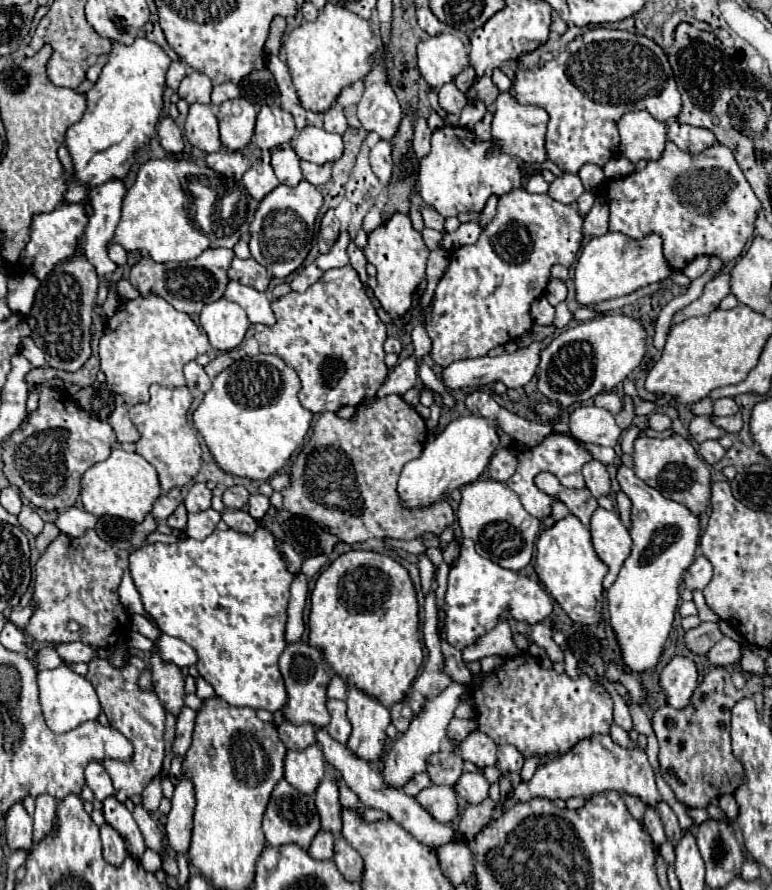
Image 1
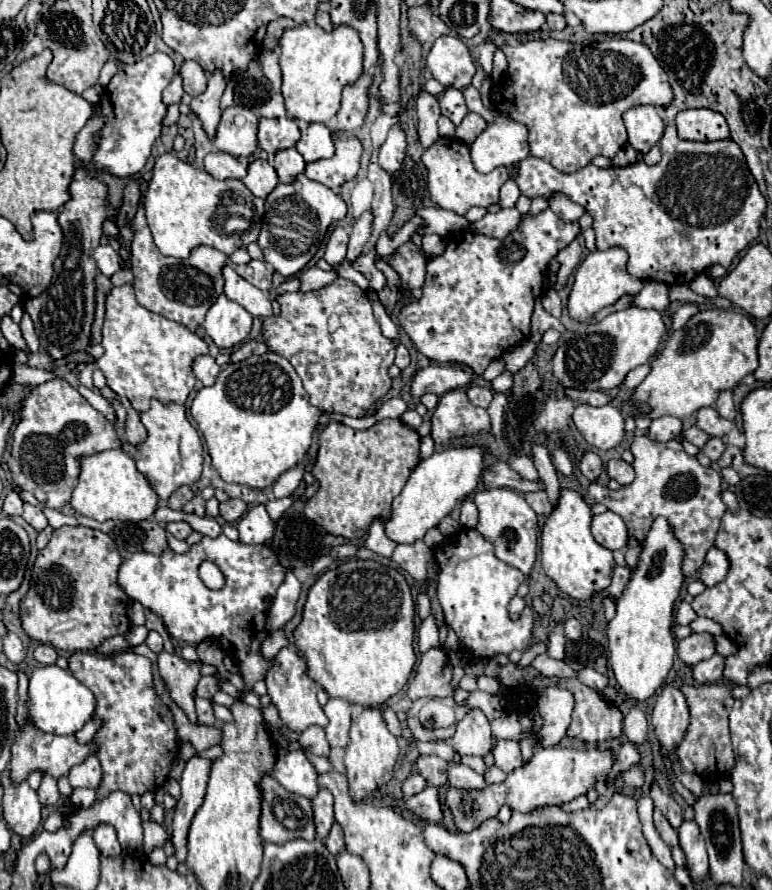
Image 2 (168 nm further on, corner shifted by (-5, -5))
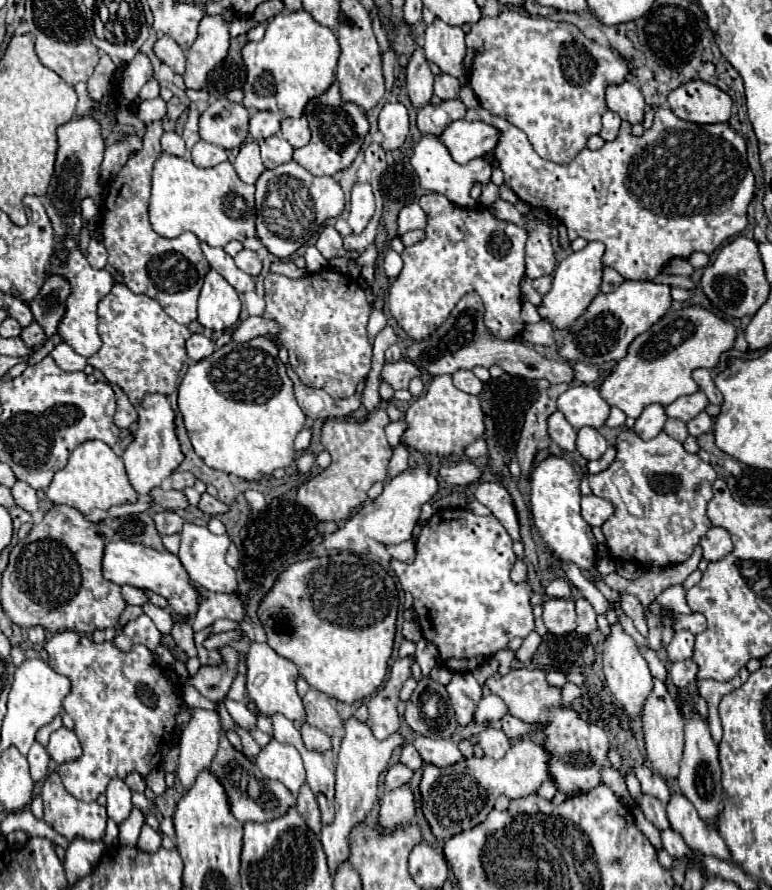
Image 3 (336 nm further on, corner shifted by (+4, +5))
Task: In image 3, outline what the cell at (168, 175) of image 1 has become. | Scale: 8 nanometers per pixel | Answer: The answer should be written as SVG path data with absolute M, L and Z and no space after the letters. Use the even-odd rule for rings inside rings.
M162 152L152 172L150 222L154 232L164 238L176 238L190 230L210 246L226 246L232 240L256 236L254 228L254 186L244 184L230 162L220 162L214 168L198 168L192 160L184 160ZM226 188L236 188L236 210L230 210L224 200ZM246 208L246 212L244 212Z

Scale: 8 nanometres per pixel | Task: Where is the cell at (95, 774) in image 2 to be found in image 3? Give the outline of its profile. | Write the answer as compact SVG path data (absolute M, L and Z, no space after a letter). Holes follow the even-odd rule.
M64 726L58 728L58 730L54 730L54 732L50 734L48 744L46 744L46 750L48 750L48 754L50 754L58 764L68 762L68 760L76 760L76 758L80 758L80 754L82 754L82 748L80 748L80 742L78 742L76 734L74 734L72 730L64 728Z

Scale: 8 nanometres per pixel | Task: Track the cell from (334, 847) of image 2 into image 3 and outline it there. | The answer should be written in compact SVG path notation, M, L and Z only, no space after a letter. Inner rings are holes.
M316 794L316 800L318 800L320 812L322 812L322 824L330 824L332 818L334 818L334 804L332 804L332 800L328 800L324 794Z

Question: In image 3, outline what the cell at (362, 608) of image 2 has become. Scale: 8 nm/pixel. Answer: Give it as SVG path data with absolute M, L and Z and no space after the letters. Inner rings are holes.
M336 552L326 558L310 558L290 564L268 590L258 606L258 618L264 626L268 646L282 658L294 662L306 682L346 704L354 704L374 694L386 678L388 658L394 646L398 590L392 576L376 562L350 552ZM276 616L278 632L272 626Z

